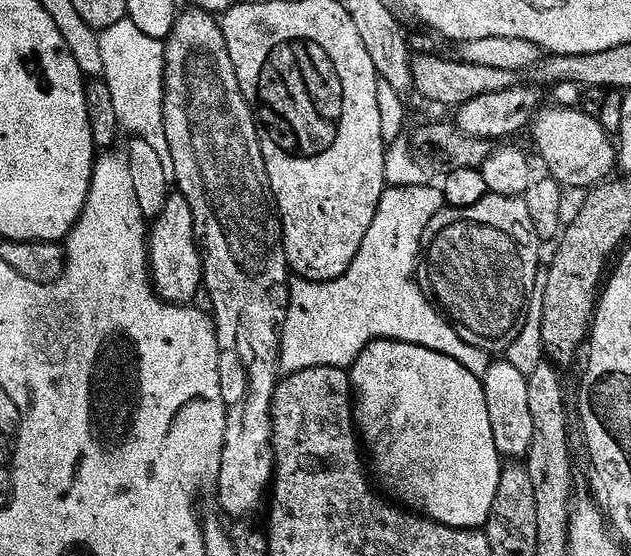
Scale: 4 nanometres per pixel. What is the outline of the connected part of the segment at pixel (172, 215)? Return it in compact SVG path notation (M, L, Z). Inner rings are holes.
M172 191L167 199L165 210L153 222L149 232L151 254L151 282L155 292L169 304L190 305L195 295L203 288L203 254L199 241L195 239L193 210L185 202L185 194Z

